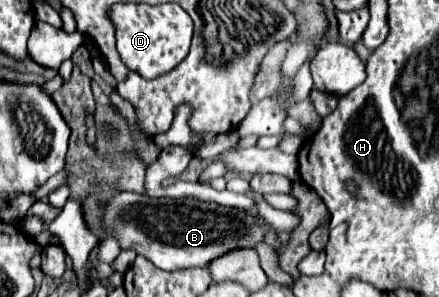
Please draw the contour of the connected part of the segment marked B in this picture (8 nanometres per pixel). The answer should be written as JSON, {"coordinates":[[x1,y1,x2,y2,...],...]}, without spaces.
{"coordinates":[[130,191,114,197,106,209,104,223,110,235,120,239,122,249,134,249,164,271,206,267,214,257,222,257,230,249,254,249,264,243,266,235,256,215,236,207,222,207,194,197,164,201]]}

